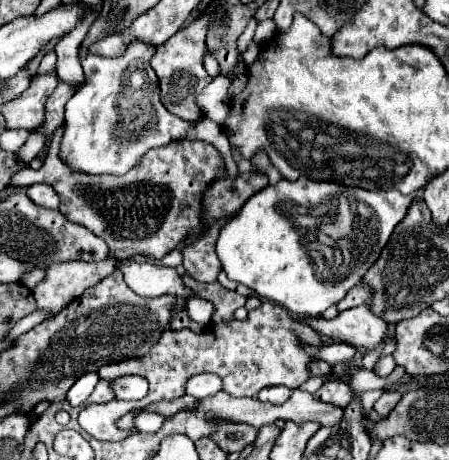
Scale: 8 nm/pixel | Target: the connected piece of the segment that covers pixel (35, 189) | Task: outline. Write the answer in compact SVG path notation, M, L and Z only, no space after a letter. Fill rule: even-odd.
M35 183L35 185L29 185L27 187L27 195L33 203L41 205L41 207L47 207L47 209L59 209L59 197L57 193L53 191L53 187L45 185L45 183Z

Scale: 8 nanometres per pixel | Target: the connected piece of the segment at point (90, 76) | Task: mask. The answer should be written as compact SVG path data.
M139 41L127 43L127 51L117 59L87 55L81 59L85 71L85 85L67 101L63 137L59 145L61 161L71 171L89 175L125 175L141 157L155 147L171 141L205 141L211 143L223 157L227 176L237 177L240 172L229 151L229 139L217 123L203 117L197 123L185 123L169 113L159 99L159 81L149 65L155 47Z

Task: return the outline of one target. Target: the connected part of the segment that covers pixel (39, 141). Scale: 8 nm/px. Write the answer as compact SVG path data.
M31 133L29 139L25 141L25 145L23 145L15 155L17 155L17 159L21 159L23 163L31 163L31 159L43 149L43 145L45 145L45 135L41 135L41 133Z

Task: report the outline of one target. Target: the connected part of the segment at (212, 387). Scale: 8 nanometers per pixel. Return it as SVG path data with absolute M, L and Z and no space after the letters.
M213 373L193 375L193 377L187 381L187 385L185 385L187 395L193 395L193 397L197 397L197 399L205 399L205 397L217 395L221 389L223 389L221 377L217 377L217 375L213 375Z

